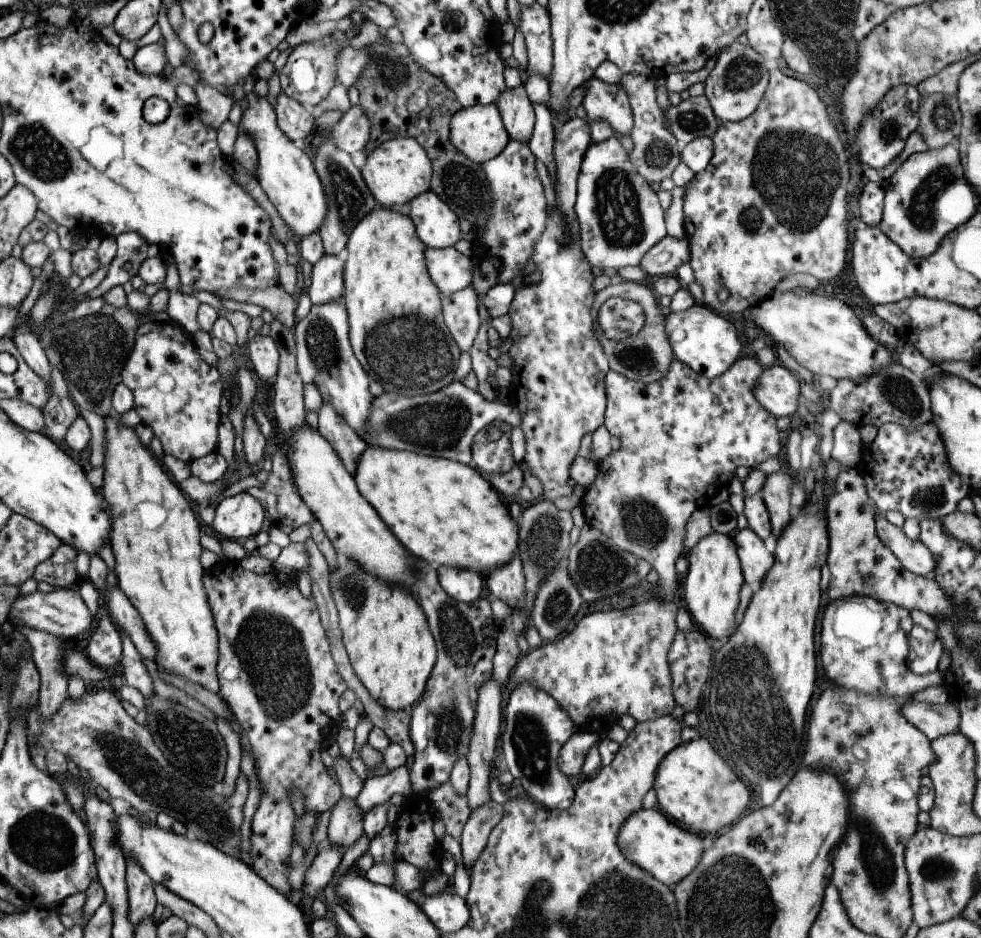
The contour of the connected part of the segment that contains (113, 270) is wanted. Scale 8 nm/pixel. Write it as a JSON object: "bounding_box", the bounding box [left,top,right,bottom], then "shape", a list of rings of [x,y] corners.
{"bounding_box":[89,231,148,298],"shape":[[[133,231],[116,236],[116,253],[108,264],[105,278],[89,292],[89,298],[99,297],[115,285],[122,285],[137,275],[141,261],[146,257],[148,245],[144,238]]]}

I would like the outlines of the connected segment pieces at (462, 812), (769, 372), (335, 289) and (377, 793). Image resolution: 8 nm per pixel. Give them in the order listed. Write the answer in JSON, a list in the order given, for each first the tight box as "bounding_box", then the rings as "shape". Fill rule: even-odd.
[{"bounding_box":[427,781,471,840],"shape":[[[449,781],[429,790],[427,795],[444,822],[444,832],[458,840],[471,811],[466,796],[458,795]]]},{"bounding_box":[752,362,799,419],"shape":[[[780,362],[761,371],[752,391],[757,402],[776,419],[797,410],[799,381]]]},{"bounding_box":[305,253,343,305],"shape":[[[323,253],[312,264],[311,283],[305,289],[312,305],[333,302],[341,298],[343,292],[343,255]]]},{"bounding_box":[353,764,411,815],"shape":[[[408,764],[401,765],[384,776],[368,777],[353,799],[356,809],[364,815],[373,807],[388,804],[388,800],[393,794],[400,794],[403,797],[411,795],[408,766]]]}]

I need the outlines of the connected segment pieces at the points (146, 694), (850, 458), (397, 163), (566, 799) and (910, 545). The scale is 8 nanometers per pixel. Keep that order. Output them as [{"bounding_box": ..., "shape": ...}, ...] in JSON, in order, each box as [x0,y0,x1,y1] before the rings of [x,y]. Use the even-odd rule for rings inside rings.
[{"bounding_box":[119,630,155,701],"shape":[[[119,630],[119,634],[121,634],[120,641],[122,644],[122,655],[119,660],[122,664],[122,683],[136,688],[147,701],[151,695],[155,694],[151,677],[131,639],[121,630]]]},{"bounding_box":[830,420,864,469],"shape":[[[840,420],[833,428],[833,446],[830,458],[845,469],[857,468],[864,449],[859,439],[858,427],[846,420]]]},{"bounding_box":[360,138,431,208],"shape":[[[395,138],[376,146],[365,157],[360,175],[381,208],[405,205],[414,196],[430,190],[431,165],[423,147],[413,138]]]},{"bounding_box":[498,681,575,810],"shape":[[[527,681],[504,693],[502,722],[498,737],[498,754],[503,760],[501,767],[511,773],[520,791],[528,793],[532,800],[541,802],[547,809],[565,810],[571,806],[574,790],[556,765],[561,745],[575,732],[567,711],[543,689]]]},{"bounding_box":[874,511,934,577],"shape":[[[879,511],[874,514],[874,527],[879,540],[891,550],[905,570],[922,577],[932,577],[934,557],[920,540],[908,539],[900,528],[890,524]]]}]

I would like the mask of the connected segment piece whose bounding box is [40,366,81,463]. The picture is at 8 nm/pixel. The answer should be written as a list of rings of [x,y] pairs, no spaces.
[[[50,366],[50,395],[46,405],[40,410],[45,428],[45,436],[49,437],[71,460],[81,463],[79,454],[66,445],[64,434],[70,422],[78,415],[77,406],[70,399],[67,385],[61,373]]]

